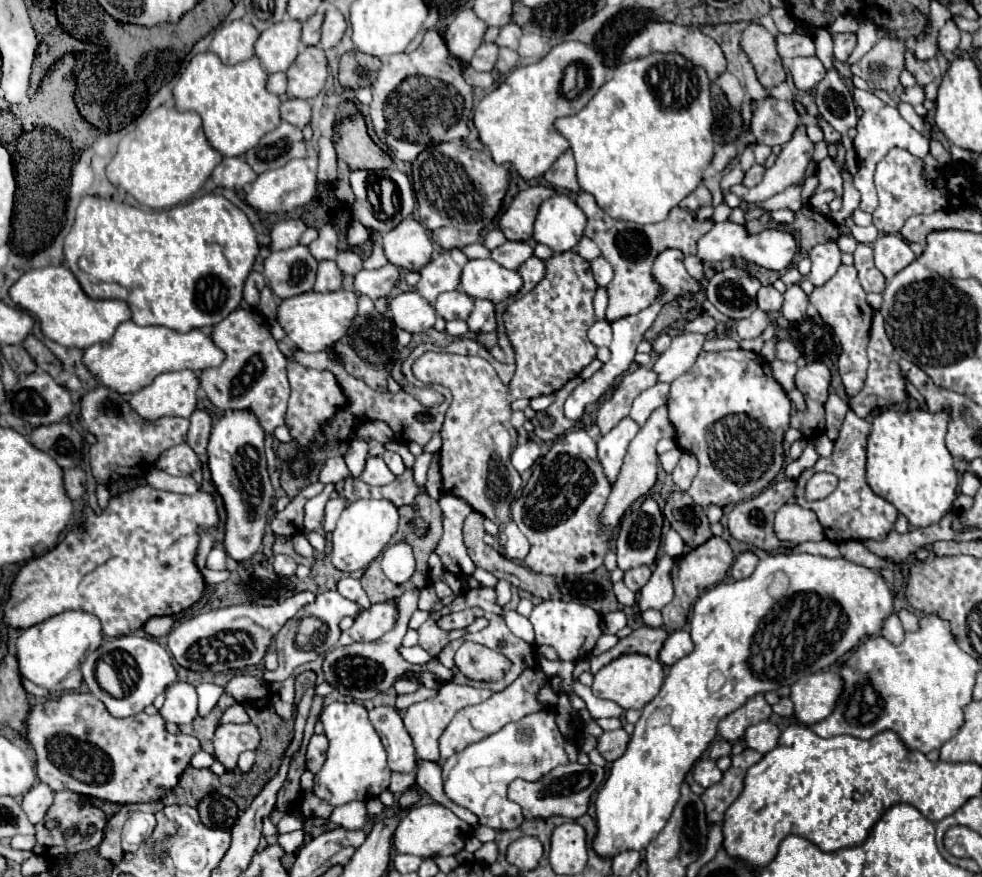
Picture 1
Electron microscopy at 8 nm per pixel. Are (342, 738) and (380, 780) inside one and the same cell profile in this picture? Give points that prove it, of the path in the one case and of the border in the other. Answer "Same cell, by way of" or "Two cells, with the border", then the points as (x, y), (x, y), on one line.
Same cell, by way of (358, 762)

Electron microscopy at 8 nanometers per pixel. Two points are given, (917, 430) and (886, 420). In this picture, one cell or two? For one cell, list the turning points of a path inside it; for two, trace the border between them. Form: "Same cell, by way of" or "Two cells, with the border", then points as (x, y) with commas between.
Same cell, by way of (918, 433), (912, 440), (906, 432), (894, 432)

